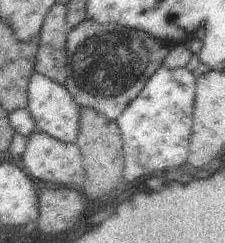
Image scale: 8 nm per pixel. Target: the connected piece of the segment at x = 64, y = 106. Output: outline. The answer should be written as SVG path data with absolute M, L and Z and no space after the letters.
M34 72L28 83L28 104L26 108L33 116L37 132L45 132L68 144L75 144L78 138L79 113L81 108L76 104L66 86Z

